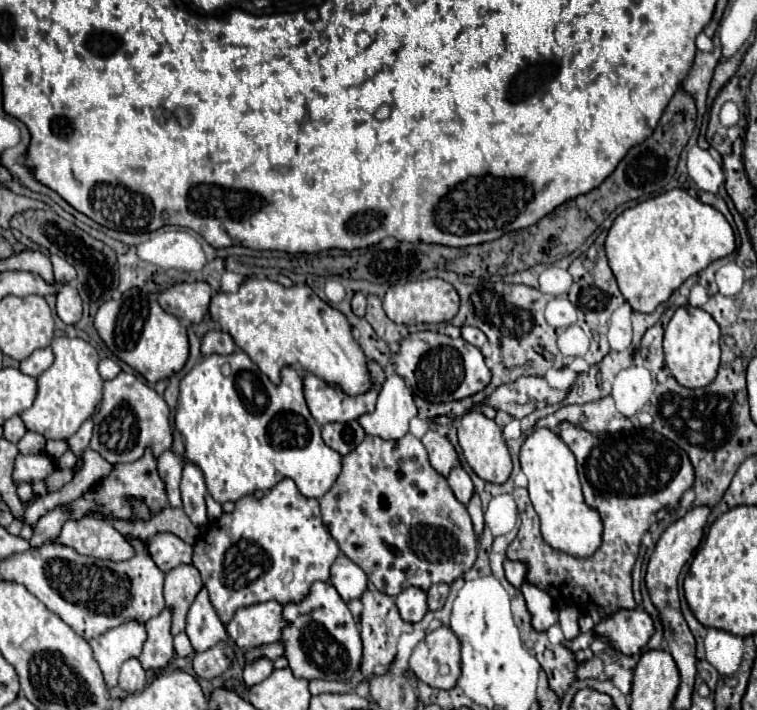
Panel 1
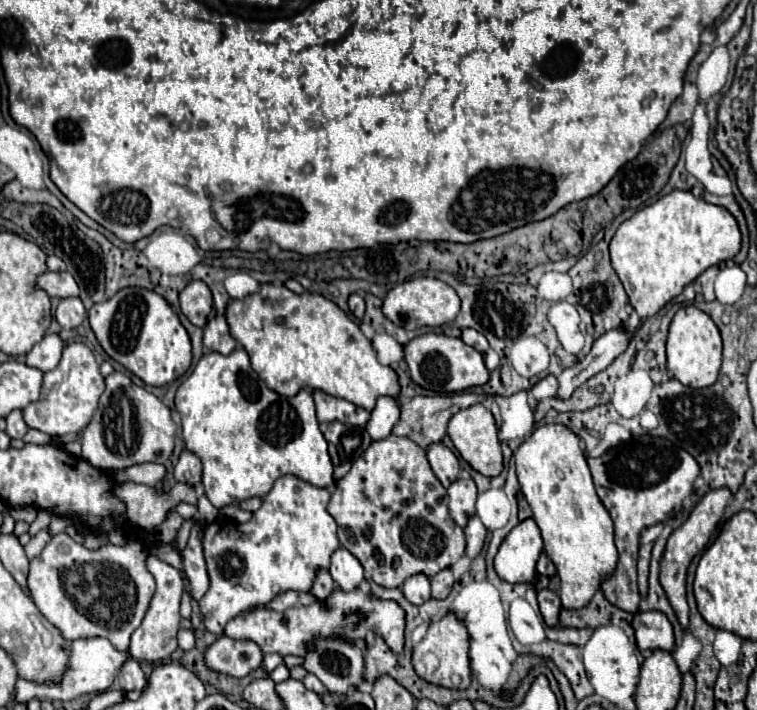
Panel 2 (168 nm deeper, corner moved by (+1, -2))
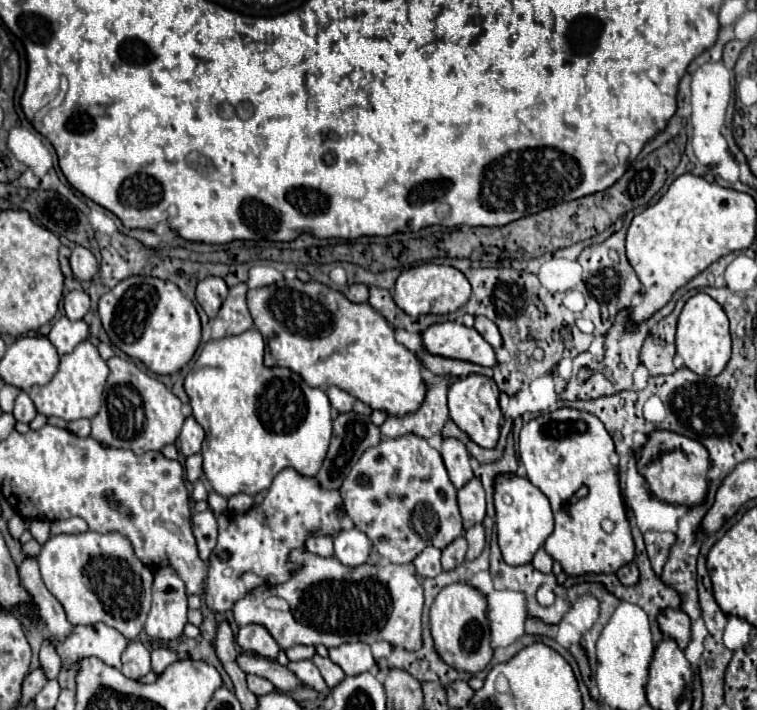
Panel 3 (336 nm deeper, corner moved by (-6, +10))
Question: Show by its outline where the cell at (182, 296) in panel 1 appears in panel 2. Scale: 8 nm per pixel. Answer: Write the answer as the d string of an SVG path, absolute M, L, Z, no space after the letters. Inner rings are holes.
M190 281L184 291L180 291L180 311L196 327L204 327L212 311L212 293L204 281Z

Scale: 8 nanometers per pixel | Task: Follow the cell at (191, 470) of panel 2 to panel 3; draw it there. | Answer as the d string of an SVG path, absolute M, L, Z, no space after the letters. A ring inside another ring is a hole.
M187 417L185 423L183 423L183 429L181 429L181 435L179 435L181 453L183 453L183 455L199 453L203 439L205 439L203 427L201 427L193 417Z

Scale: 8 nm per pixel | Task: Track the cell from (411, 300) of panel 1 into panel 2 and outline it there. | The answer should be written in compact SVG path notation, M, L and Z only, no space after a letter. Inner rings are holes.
M416 277L406 280L388 291L384 297L382 311L386 319L390 319L394 325L404 327L404 329L418 329L424 325L436 327L436 325L446 325L452 323L460 311L460 299L456 291L446 285L444 281L436 278Z

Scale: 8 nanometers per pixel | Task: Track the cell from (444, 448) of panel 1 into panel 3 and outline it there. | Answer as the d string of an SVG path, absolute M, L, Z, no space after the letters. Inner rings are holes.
M443 439L441 457L457 489L461 489L465 483L469 483L469 479L473 479L473 471L469 465L469 451L459 439Z

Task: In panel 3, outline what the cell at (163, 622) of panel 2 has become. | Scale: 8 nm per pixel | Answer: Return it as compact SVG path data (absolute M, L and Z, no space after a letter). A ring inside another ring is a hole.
M173 569L155 571L153 605L145 623L145 631L153 639L177 639L187 623L187 593L185 583Z

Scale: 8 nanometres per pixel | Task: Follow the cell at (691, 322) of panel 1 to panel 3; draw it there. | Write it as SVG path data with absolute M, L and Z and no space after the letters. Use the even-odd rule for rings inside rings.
M697 293L685 303L677 323L677 353L683 357L685 367L705 377L717 377L729 363L731 359L729 321L725 311L713 297L705 293Z

